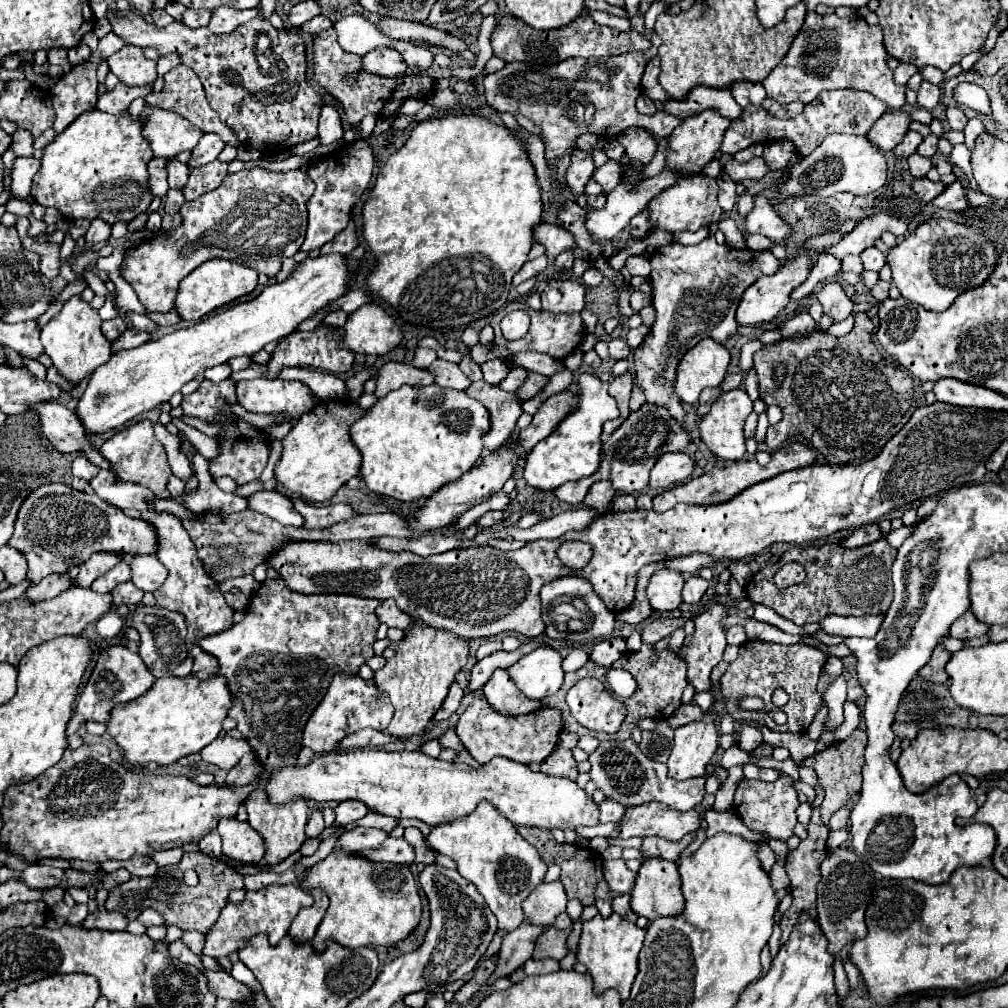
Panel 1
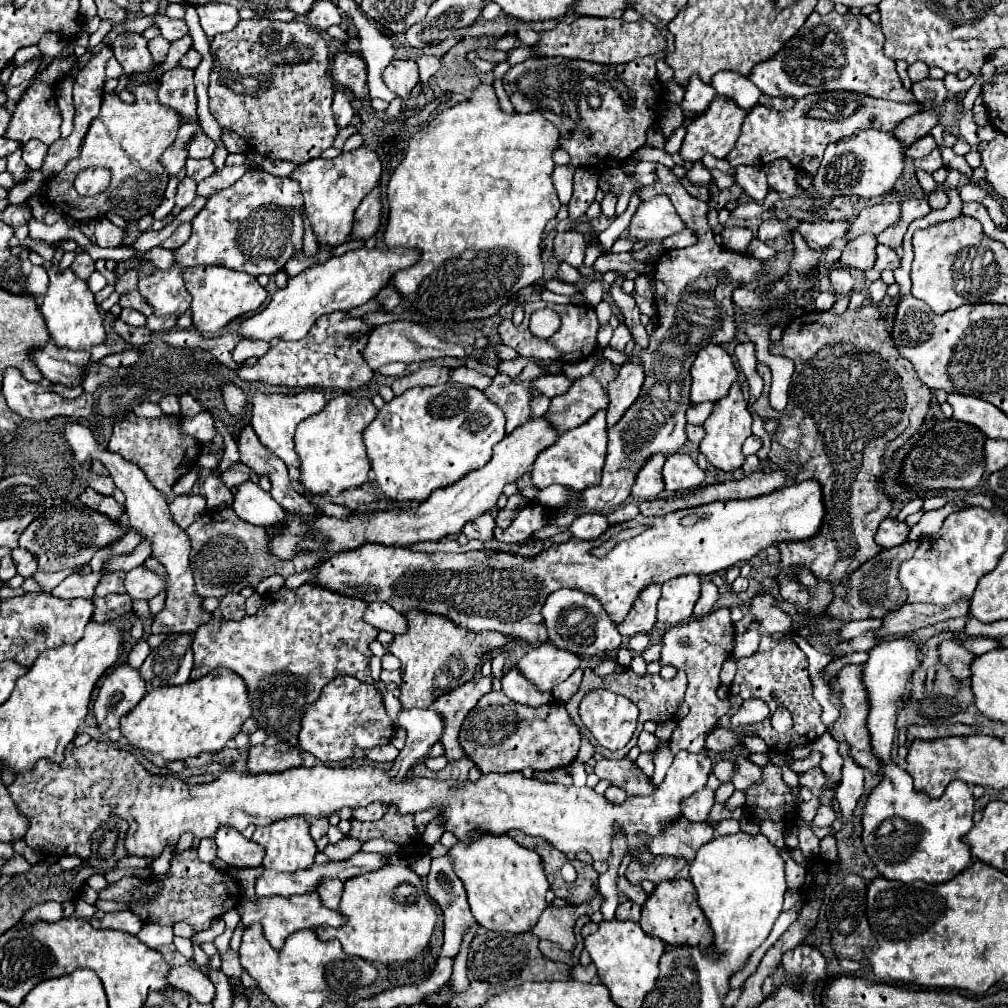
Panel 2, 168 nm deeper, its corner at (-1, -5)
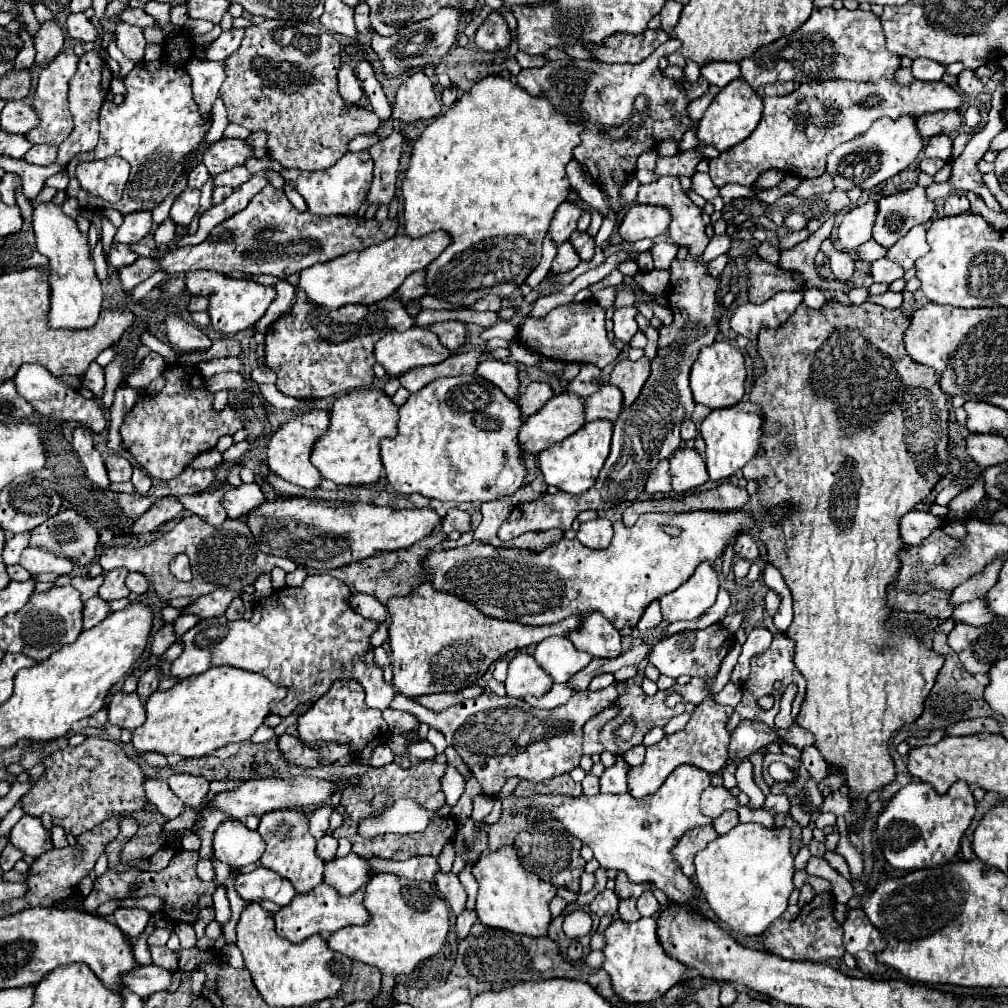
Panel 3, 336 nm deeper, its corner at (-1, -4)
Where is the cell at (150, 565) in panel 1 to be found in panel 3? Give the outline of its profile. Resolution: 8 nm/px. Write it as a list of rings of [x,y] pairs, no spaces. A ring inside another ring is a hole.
[[[130,572],[128,578],[126,578],[126,586],[130,588],[130,592],[136,592],[136,594],[140,594],[140,596],[146,594],[148,588],[150,588],[146,576],[140,574],[140,572]]]

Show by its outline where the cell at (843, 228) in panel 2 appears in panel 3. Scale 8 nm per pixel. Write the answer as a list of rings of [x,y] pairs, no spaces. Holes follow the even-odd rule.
[[[866,202],[862,206],[852,208],[850,212],[844,216],[842,226],[838,226],[838,234],[836,234],[836,240],[842,244],[844,250],[854,250],[856,246],[872,238],[876,202]]]

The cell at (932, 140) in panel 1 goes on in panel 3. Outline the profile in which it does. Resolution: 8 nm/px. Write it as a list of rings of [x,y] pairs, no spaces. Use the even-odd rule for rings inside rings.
[[[922,158],[922,160],[920,160],[920,170],[926,172],[926,174],[930,174],[930,176],[934,176],[944,164],[946,164],[946,162],[940,160],[940,158]]]

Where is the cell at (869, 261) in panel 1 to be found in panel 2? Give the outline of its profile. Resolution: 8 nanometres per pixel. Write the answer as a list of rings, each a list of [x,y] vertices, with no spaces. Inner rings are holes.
[[[878,245],[878,247],[876,247],[876,253],[878,253],[878,259],[876,259],[876,269],[878,269],[878,271],[900,267],[900,257],[896,255],[894,249],[890,249],[890,247],[886,247],[886,245]]]

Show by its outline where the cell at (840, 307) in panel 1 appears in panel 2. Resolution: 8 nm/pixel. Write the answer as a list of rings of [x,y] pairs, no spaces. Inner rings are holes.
[[[838,267],[838,269],[830,271],[830,283],[832,283],[832,291],[836,295],[848,295],[854,287],[854,277],[850,275],[848,269]]]

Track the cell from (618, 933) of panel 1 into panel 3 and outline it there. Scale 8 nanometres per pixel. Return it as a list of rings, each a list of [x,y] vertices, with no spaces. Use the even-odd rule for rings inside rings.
[[[640,918],[638,922],[624,922],[624,920],[612,920],[612,924],[602,932],[606,946],[604,946],[604,964],[602,968],[610,974],[612,980],[612,988],[614,992],[628,1004],[642,1004],[642,1002],[652,1002],[658,1000],[662,994],[666,994],[672,986],[680,984],[684,980],[684,972],[686,966],[674,958],[670,958],[664,948],[660,946],[658,938],[656,938],[656,918]]]

